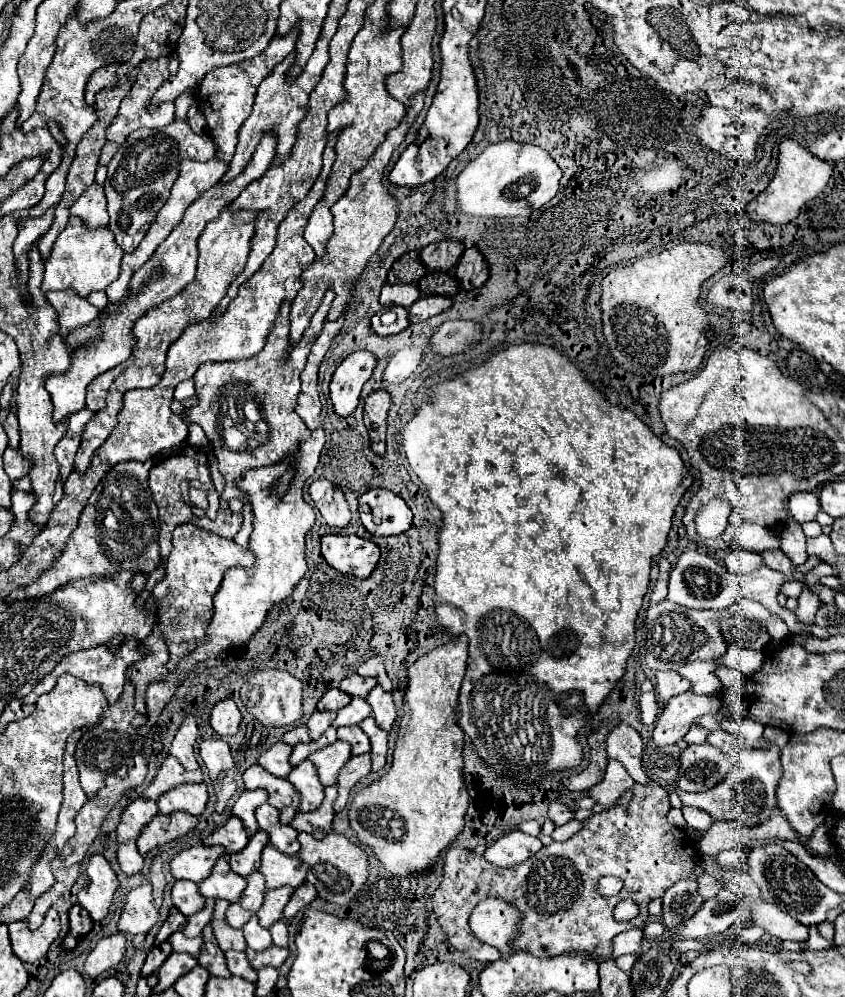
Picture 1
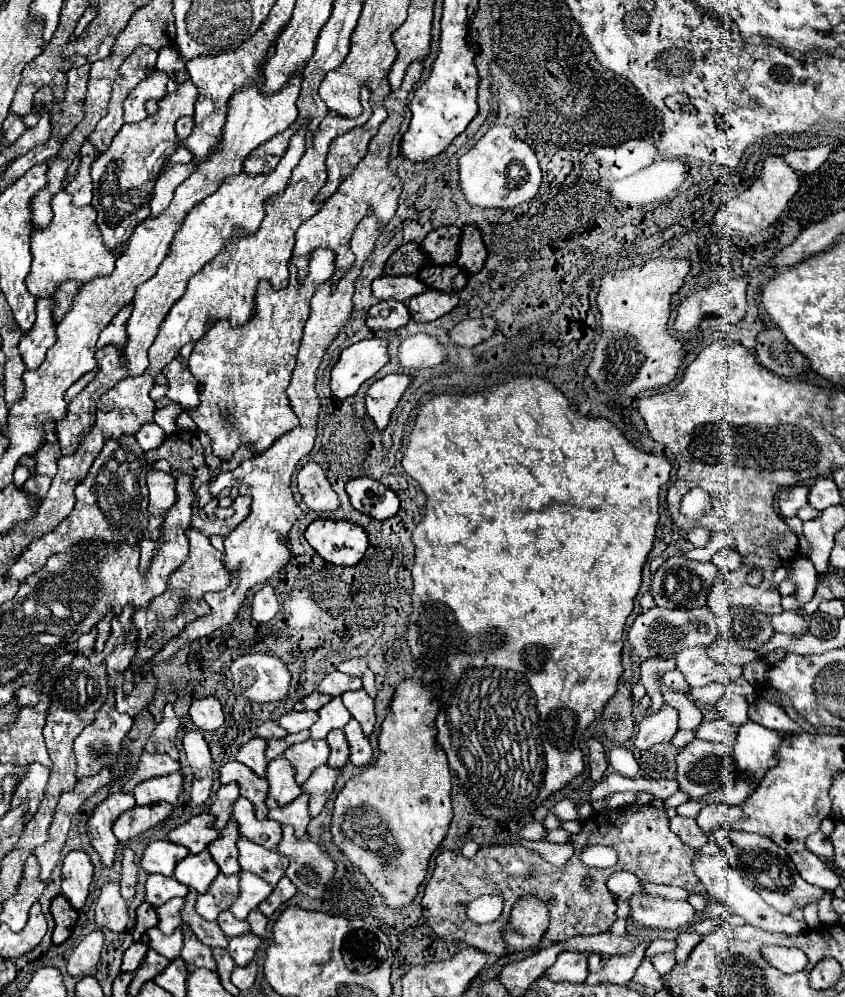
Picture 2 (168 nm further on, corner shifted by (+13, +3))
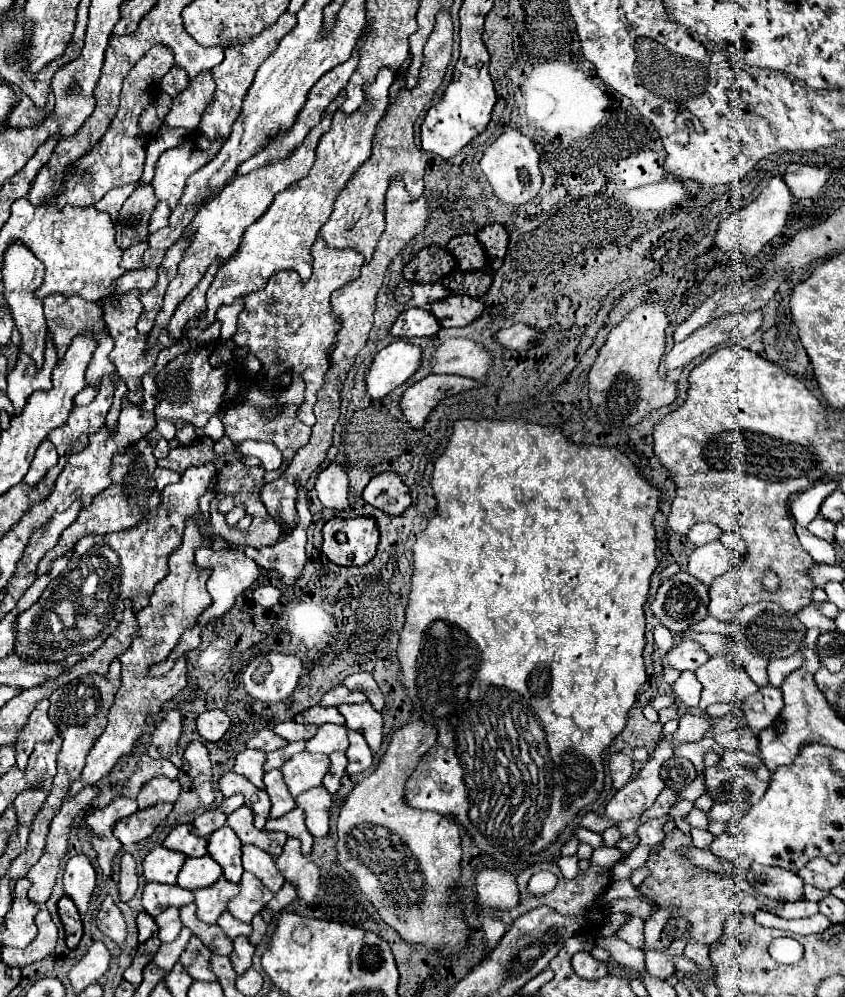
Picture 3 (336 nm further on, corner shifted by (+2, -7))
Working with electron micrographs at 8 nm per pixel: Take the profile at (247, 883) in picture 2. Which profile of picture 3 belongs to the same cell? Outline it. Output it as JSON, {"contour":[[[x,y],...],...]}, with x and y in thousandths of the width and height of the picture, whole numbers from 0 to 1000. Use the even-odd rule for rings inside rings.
{"contour":[[[295,875],[288,877],[283,889],[285,889],[285,895],[280,901],[271,905],[271,915],[280,923],[295,927],[299,919],[304,919],[323,901],[323,895],[314,893],[314,889],[309,889],[309,885],[304,885],[304,881],[299,881],[299,877]]]}

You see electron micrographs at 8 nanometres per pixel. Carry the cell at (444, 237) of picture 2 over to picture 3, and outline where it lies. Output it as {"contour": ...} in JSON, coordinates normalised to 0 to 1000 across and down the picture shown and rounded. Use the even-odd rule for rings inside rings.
{"contour":[[[557,235],[538,237],[529,245],[529,251],[531,251],[531,255],[536,255],[536,259],[541,259],[543,271],[569,271],[576,265],[569,245]]]}

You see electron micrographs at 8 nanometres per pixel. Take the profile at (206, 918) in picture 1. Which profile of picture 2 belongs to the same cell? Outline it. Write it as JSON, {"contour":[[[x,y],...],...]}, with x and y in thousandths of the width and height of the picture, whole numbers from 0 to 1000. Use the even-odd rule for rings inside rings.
{"contour":[[[204,901],[196,907],[185,909],[185,917],[187,917],[185,931],[192,937],[201,937],[201,935],[206,935],[208,929],[215,927],[215,921],[211,919],[211,911],[215,911],[215,901]]]}

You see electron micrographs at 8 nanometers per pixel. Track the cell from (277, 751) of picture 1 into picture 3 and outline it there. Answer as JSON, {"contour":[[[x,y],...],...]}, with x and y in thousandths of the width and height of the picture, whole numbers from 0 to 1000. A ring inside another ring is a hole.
{"contour":[[[290,752],[285,756],[280,756],[280,762],[278,762],[278,774],[285,776],[285,778],[292,778],[302,788],[311,790],[314,784],[309,784],[314,772],[311,772],[311,766],[314,766],[314,752]]]}

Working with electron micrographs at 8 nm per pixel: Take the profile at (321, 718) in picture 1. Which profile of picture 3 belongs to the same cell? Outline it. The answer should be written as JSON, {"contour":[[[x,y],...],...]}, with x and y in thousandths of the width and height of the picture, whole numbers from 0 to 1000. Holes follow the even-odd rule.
{"contour":[[[342,722],[342,724],[333,724],[323,730],[325,736],[330,736],[333,740],[342,742],[342,744],[349,744],[349,742],[366,742],[375,736],[375,728],[368,728],[368,726],[354,726],[349,722]]]}

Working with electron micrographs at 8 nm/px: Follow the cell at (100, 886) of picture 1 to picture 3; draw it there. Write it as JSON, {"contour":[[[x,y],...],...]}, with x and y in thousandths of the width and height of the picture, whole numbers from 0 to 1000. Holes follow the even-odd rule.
{"contour":[[[93,857],[79,865],[77,877],[75,877],[77,897],[91,907],[96,917],[103,917],[103,913],[105,913],[112,885],[115,885],[115,877],[103,859]]]}

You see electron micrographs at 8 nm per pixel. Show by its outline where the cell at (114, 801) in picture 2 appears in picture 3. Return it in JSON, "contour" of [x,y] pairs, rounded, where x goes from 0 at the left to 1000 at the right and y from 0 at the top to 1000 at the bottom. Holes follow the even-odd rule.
{"contour":[[[143,798],[122,812],[115,812],[103,820],[103,828],[108,832],[105,843],[115,855],[115,867],[124,881],[134,877],[134,861],[143,853],[143,845],[136,841],[134,828],[150,816],[160,814],[162,814],[162,802]]]}

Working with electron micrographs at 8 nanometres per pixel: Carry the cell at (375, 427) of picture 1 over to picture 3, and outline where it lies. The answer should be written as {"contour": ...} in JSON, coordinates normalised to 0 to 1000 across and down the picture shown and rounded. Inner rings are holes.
{"contour":[[[510,375],[489,387],[484,387],[475,395],[472,409],[477,413],[477,419],[482,427],[498,429],[503,425],[505,415],[524,401],[527,397],[543,395],[548,391],[555,391],[564,387],[564,381],[548,379],[548,377],[529,377],[529,375]]]}

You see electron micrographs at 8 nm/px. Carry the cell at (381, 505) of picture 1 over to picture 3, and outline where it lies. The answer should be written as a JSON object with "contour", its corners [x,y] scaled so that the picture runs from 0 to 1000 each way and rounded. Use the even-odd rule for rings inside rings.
{"contour":[[[465,473],[444,477],[430,491],[430,502],[460,518],[475,518],[486,508],[482,487]]]}

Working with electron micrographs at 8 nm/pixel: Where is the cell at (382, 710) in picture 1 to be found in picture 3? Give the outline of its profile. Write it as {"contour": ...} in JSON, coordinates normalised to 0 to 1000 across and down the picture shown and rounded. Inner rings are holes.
{"contour":[[[437,704],[432,706],[404,706],[401,714],[408,718],[408,726],[415,732],[422,732],[432,738],[437,750],[441,754],[449,752],[451,748],[451,730],[453,730],[453,720]]]}

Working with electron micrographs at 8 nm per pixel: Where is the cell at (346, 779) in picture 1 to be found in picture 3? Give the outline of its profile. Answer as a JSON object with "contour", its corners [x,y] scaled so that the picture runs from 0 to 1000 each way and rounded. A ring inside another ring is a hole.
{"contour":[[[385,788],[363,792],[361,796],[354,796],[349,802],[351,802],[351,808],[363,814],[363,820],[361,820],[363,832],[370,839],[387,839],[389,810],[394,806],[394,798],[389,794],[385,794]]]}

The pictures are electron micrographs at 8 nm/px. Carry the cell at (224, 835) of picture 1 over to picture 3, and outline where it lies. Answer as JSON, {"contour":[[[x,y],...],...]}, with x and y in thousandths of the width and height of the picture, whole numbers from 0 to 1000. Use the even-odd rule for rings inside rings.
{"contour":[[[217,826],[209,828],[207,832],[202,832],[202,837],[195,841],[193,845],[195,851],[207,853],[207,855],[217,855],[221,859],[245,859],[245,843],[228,837],[228,828],[226,826]]]}

